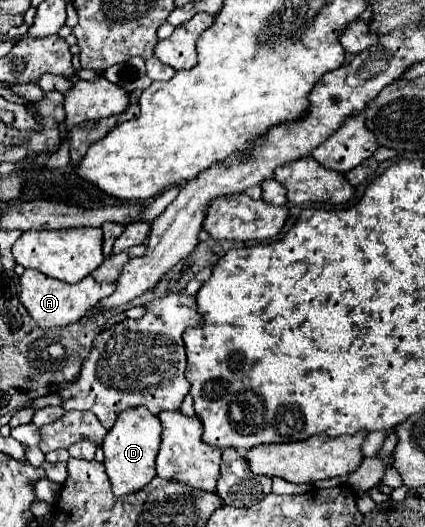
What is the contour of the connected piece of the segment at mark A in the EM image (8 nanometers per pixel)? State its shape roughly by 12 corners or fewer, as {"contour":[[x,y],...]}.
{"contour":[[35,269],[19,301],[41,329],[83,319],[115,283],[91,275],[75,285]]}

